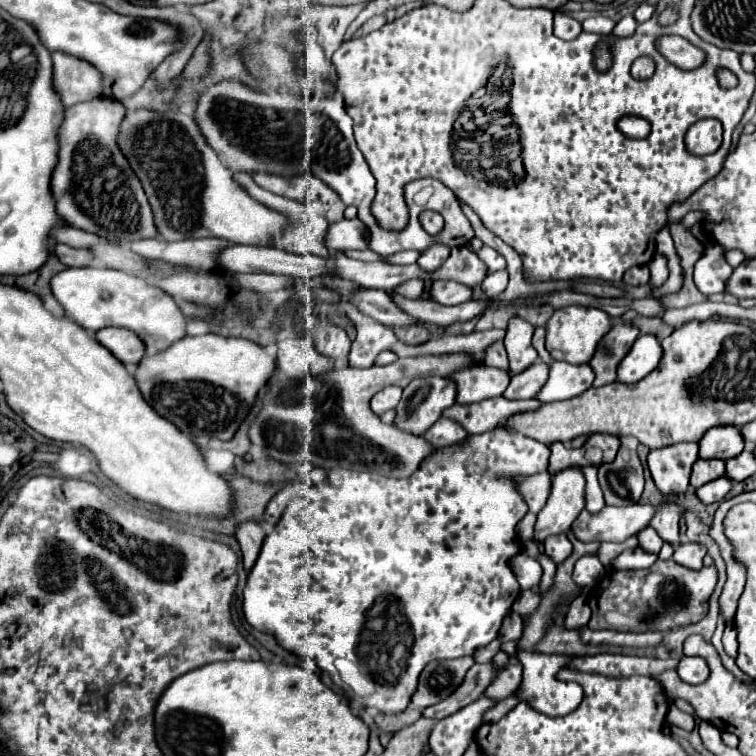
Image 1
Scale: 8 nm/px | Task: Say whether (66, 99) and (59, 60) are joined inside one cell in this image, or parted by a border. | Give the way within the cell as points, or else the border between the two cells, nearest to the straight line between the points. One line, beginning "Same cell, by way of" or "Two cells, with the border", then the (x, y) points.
Same cell, by way of (62, 80)

